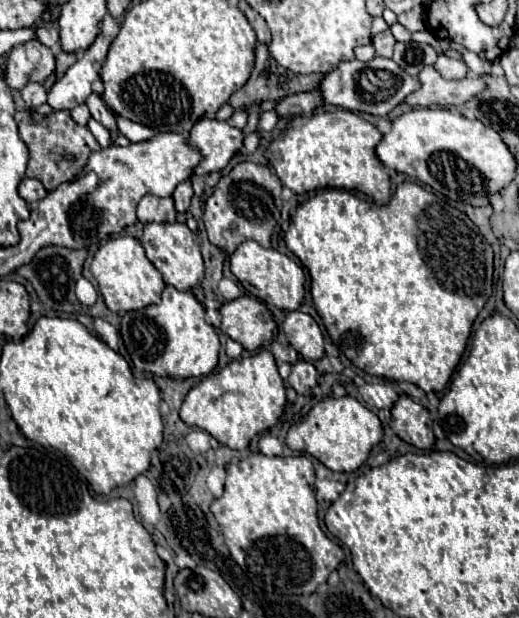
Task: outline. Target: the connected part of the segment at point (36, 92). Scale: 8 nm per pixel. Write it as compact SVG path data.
M27 83L21 91L21 97L23 97L27 109L35 109L47 101L47 93L41 83Z

